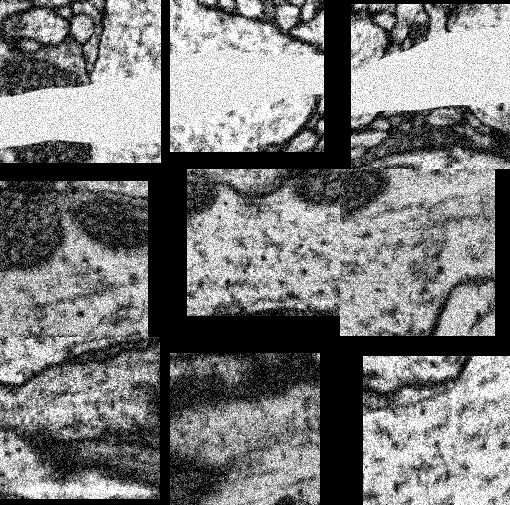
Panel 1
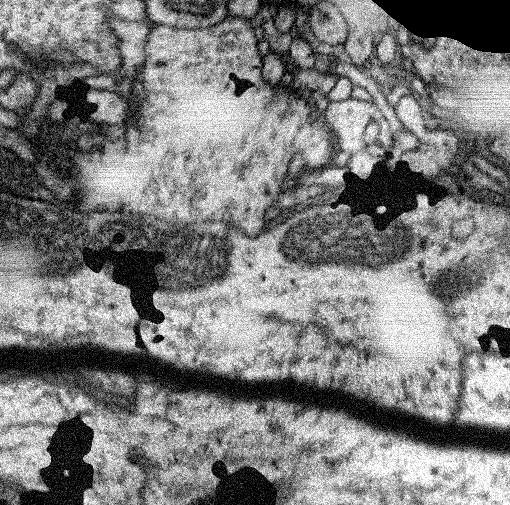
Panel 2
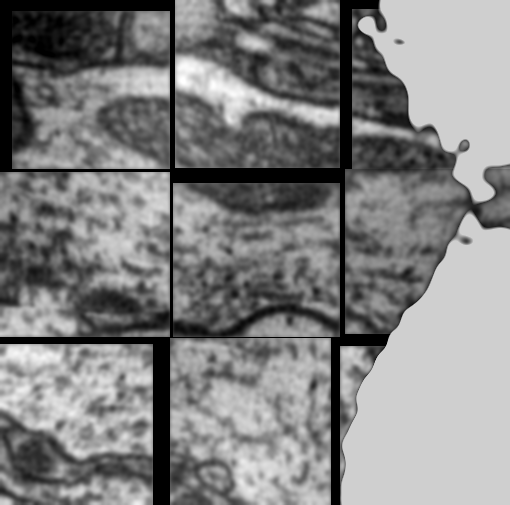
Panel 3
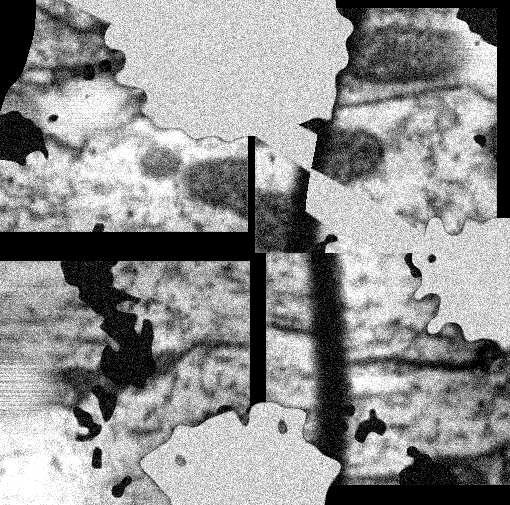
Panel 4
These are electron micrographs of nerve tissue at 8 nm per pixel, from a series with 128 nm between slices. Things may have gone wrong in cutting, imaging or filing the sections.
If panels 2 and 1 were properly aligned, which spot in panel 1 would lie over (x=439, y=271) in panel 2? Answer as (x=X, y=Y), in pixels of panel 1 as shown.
(x=431, y=199)

